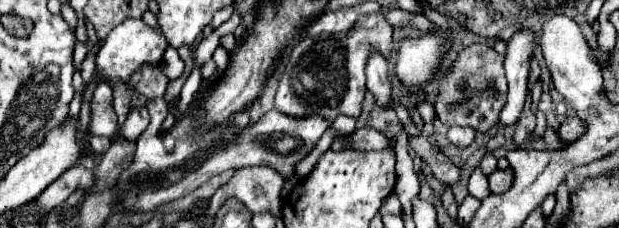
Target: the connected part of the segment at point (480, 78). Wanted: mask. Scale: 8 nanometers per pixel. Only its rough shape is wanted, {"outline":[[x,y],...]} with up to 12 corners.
{"outline":[[466,46],[438,86],[444,126],[486,134],[506,104],[504,56]]}

